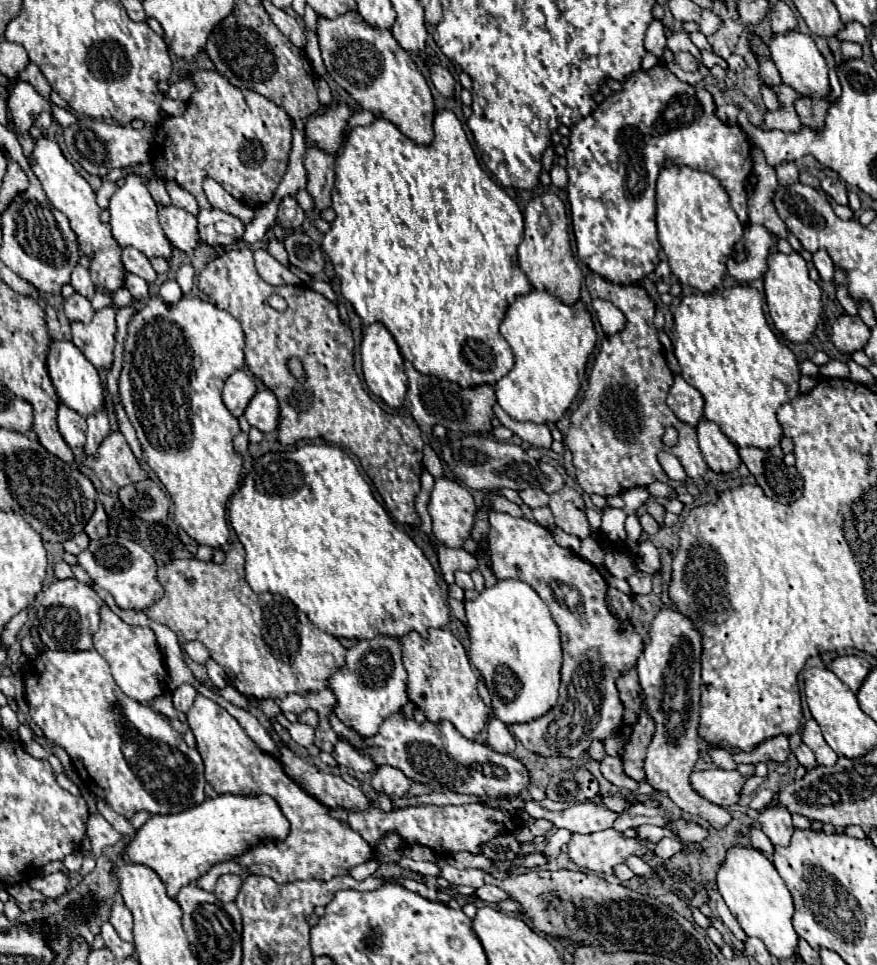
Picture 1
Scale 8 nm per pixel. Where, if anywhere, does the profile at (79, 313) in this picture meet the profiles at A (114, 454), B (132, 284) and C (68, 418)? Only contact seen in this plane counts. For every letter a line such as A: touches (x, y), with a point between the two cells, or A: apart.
A: apart
B: apart
C: apart

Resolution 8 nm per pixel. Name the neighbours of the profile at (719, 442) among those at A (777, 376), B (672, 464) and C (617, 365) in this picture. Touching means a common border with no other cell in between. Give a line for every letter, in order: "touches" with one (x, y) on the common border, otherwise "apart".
A: touches (722, 431)
B: apart
C: touches (700, 450)

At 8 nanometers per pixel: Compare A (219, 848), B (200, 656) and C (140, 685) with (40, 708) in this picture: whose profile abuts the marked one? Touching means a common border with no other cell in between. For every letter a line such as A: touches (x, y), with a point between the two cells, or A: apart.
A: touches (182, 810)
B: apart
C: touches (114, 678)

